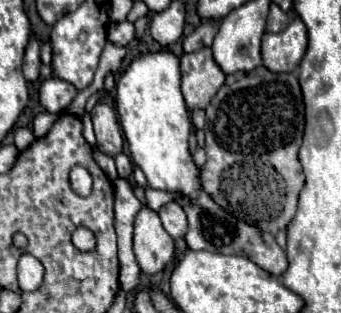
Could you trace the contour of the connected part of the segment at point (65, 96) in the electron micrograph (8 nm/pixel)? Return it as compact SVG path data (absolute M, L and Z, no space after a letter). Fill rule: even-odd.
M61 78L43 80L43 84L39 88L39 102L49 112L59 112L59 110L67 108L75 96L77 96L77 88L73 88L73 84L65 82Z

